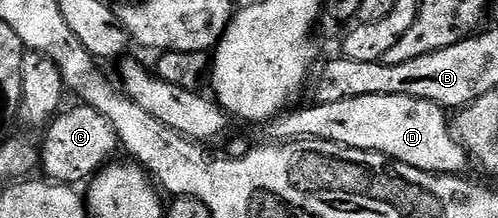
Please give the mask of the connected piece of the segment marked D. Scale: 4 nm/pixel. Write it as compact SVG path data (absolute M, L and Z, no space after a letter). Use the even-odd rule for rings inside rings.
M374 95L310 106L288 110L274 120L269 127L275 134L274 138L279 141L333 141L353 149L388 155L399 163L413 165L413 169L421 169L434 175L462 176L466 172L463 170L467 167L468 148L457 138L453 127L451 131L447 124L448 112L433 101L400 95ZM299 109L300 111L295 111Z

